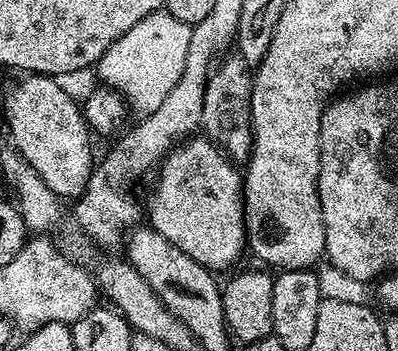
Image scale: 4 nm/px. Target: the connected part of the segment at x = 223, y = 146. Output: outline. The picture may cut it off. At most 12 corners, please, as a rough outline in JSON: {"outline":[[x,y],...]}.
{"outline":[[227,55],[206,84],[202,128],[231,161],[249,161],[252,72]]}

